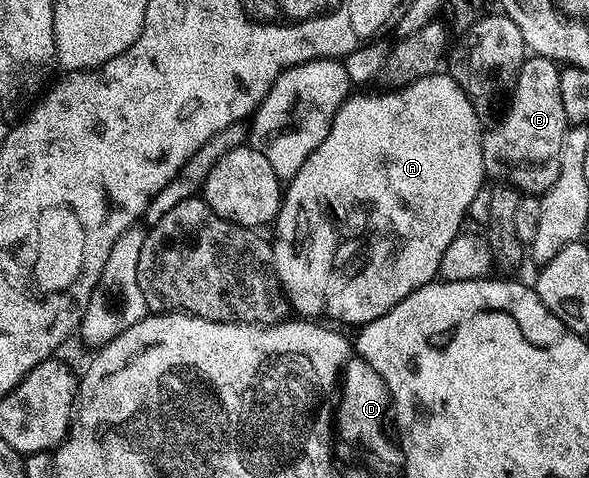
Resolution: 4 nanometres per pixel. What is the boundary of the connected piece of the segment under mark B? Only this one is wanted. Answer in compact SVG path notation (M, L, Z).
M528 55L523 61L519 75L513 81L515 93L511 96L511 109L503 116L503 121L496 128L483 132L483 170L495 182L502 182L523 194L542 194L557 182L559 173L559 155L561 154L561 138L565 138L568 122L565 109L561 106L561 68L556 61L544 56Z

